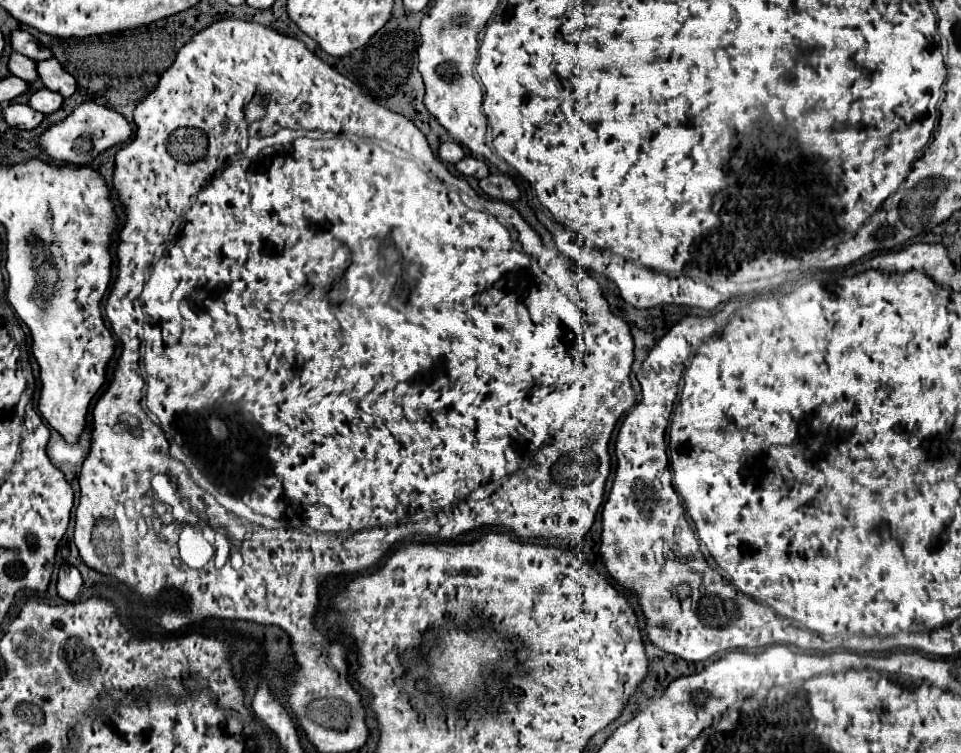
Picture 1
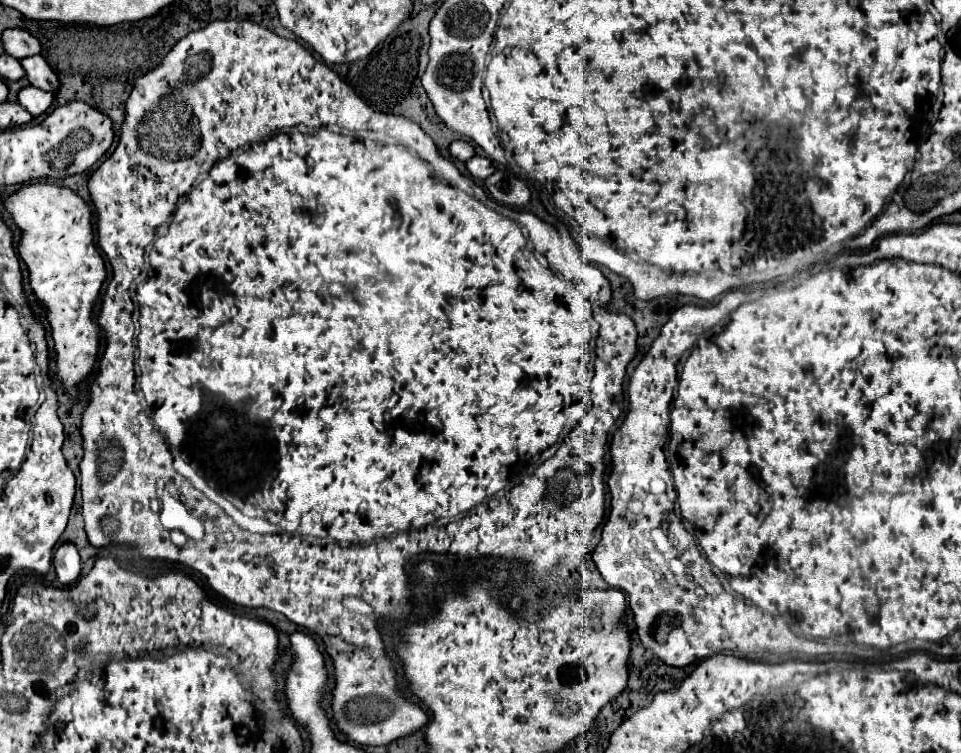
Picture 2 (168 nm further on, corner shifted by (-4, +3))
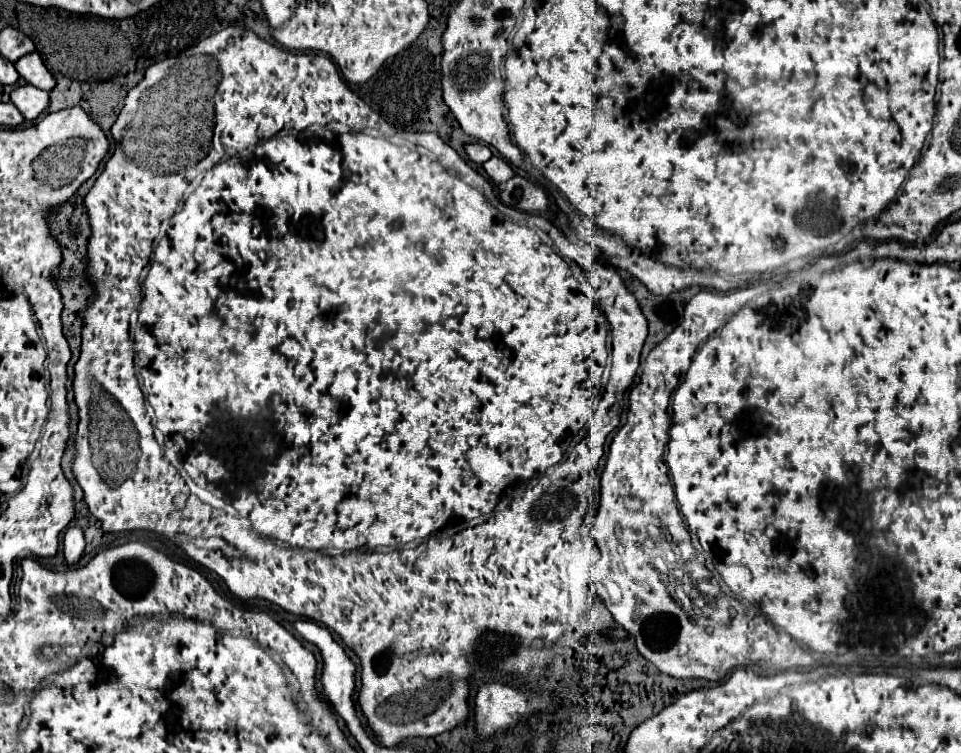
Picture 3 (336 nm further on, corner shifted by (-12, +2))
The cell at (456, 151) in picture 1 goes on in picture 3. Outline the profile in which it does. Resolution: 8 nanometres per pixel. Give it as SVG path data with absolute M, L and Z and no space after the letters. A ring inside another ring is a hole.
M470 143L470 145L466 145L466 153L468 153L468 159L472 163L478 163L478 165L486 163L492 157L492 151L486 145L482 145L482 143Z

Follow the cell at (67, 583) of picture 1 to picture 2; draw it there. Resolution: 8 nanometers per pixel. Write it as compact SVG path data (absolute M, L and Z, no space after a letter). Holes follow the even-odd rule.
M62 544L54 554L54 568L60 584L72 584L80 576L80 554L74 544Z

